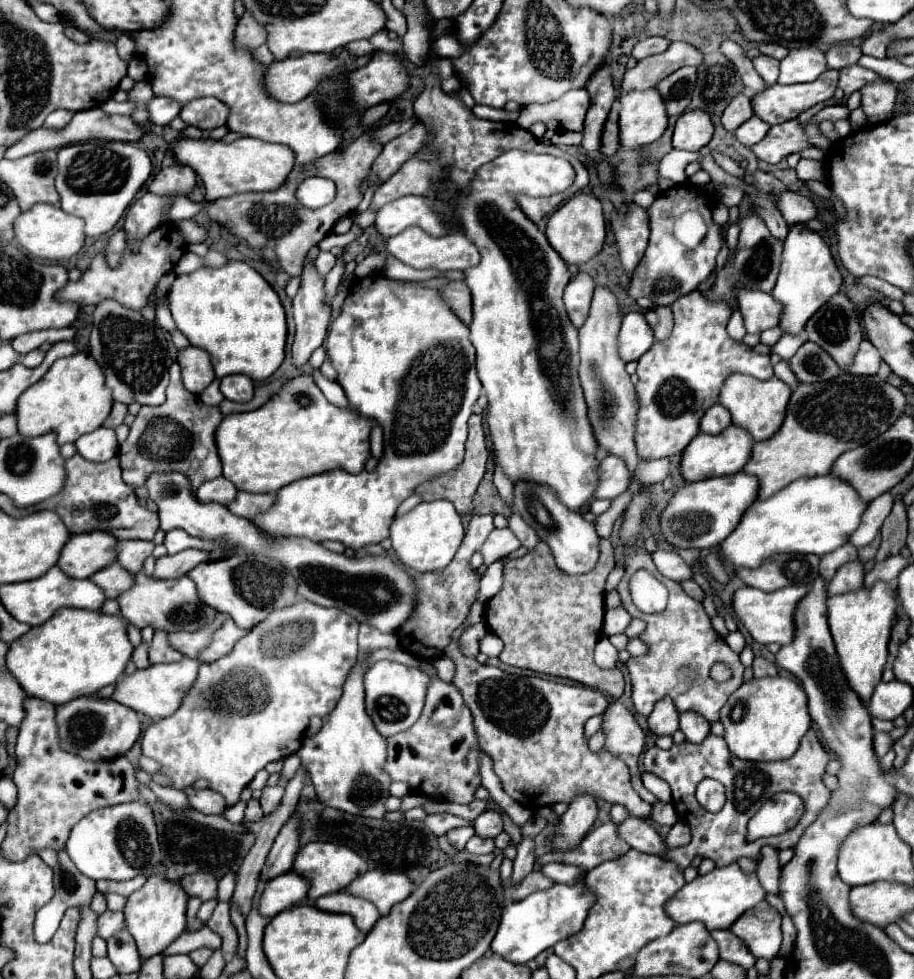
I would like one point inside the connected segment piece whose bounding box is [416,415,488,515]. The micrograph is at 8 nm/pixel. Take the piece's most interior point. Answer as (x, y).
(459, 486)

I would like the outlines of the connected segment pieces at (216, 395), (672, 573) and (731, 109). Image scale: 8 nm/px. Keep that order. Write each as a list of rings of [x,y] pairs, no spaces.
[[[220,379],[212,381],[212,385],[208,385],[208,389],[204,389],[204,393],[200,393],[200,399],[206,403],[206,405],[220,405],[220,401],[224,399],[224,395],[220,393],[218,389],[220,385]]]
[[[658,549],[654,555],[654,563],[658,565],[658,571],[674,581],[682,581],[682,579],[692,579],[692,569],[690,565],[684,563],[684,559],[676,553],[676,551],[666,551],[666,549]]]
[[[738,93],[722,113],[722,125],[726,131],[734,131],[754,115],[752,101],[746,93]]]

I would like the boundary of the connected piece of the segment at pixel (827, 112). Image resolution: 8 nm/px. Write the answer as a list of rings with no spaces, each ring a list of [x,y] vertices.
[[[826,105],[826,107],[822,107],[810,121],[812,121],[812,123],[822,123],[824,119],[838,121],[838,119],[848,119],[848,117],[850,117],[848,107],[844,107],[844,105]]]

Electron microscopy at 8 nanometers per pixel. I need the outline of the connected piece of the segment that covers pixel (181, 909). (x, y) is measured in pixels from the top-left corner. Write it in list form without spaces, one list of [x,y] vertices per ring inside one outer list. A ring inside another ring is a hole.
[[[160,875],[148,877],[144,887],[128,897],[124,905],[124,917],[142,959],[162,953],[186,929],[186,901],[188,895],[184,893],[184,889],[180,889],[180,885],[176,885],[176,881]]]

